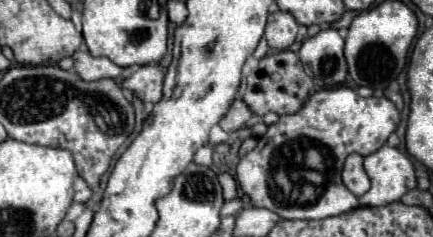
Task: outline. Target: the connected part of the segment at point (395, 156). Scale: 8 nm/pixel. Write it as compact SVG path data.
M384 145L376 153L364 157L364 171L372 185L359 198L360 206L380 207L400 201L400 197L416 187L416 175L410 159L396 147Z

